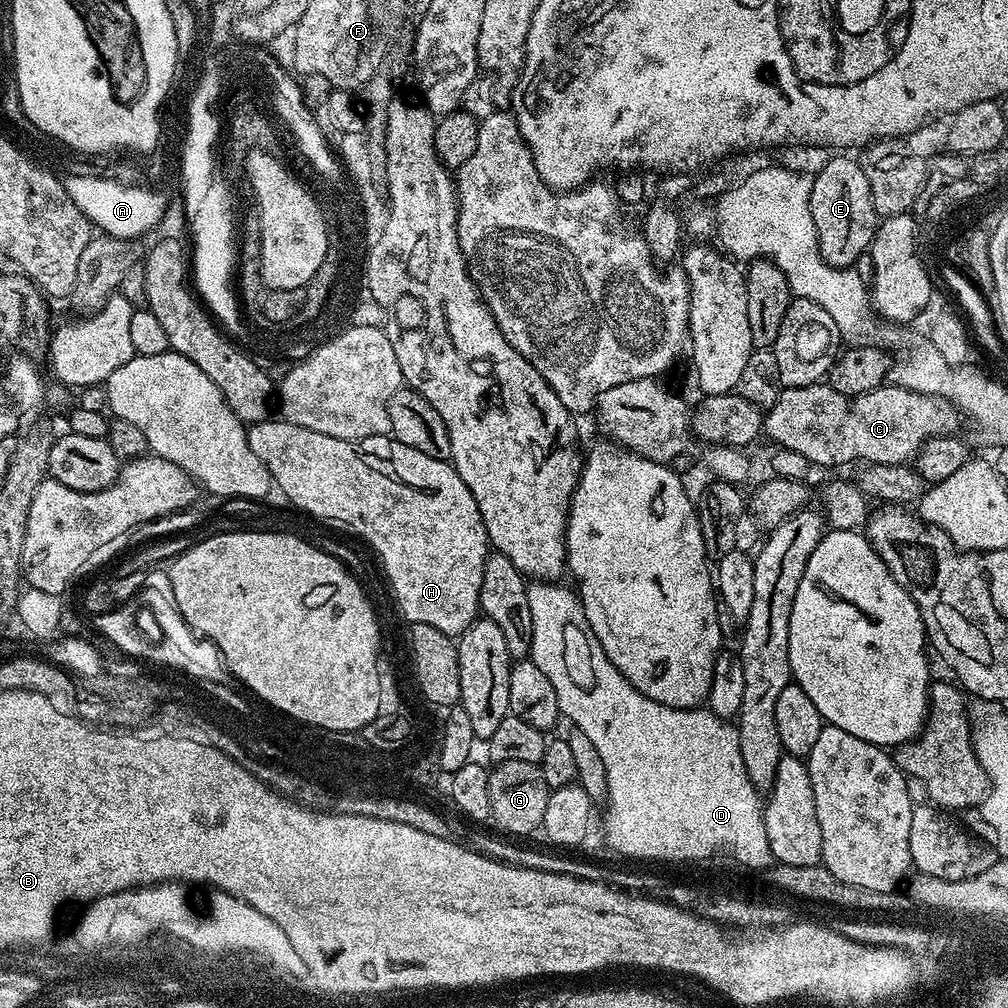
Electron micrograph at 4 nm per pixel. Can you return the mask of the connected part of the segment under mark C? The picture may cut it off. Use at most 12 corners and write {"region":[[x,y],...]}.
{"region":[[897,384],[784,388],[763,435],[812,466],[909,463],[962,417]]}

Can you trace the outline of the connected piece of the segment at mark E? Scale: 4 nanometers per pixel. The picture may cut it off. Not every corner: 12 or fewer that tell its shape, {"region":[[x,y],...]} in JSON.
{"region":[[833,155],[811,177],[821,254],[851,268],[878,223],[864,165]]}

